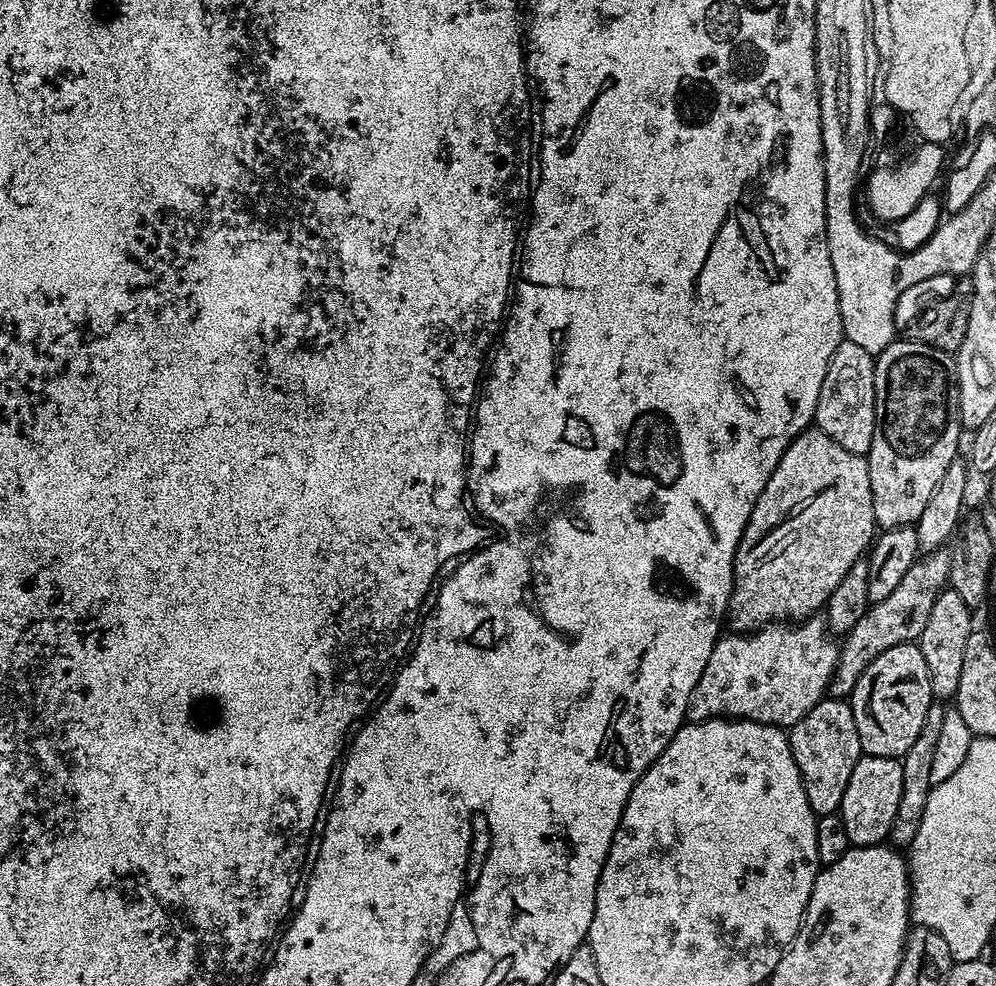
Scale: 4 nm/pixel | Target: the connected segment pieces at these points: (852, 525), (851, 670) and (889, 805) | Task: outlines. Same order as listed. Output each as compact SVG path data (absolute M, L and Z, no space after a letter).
M806 430L798 438L786 446L774 474L770 474L770 482L762 490L758 502L754 502L754 510L744 527L742 538L738 542L738 550L734 554L734 570L732 571L732 593L728 599L728 611L726 613L727 623L733 624L737 633L743 634L755 629L765 627L777 622L803 622L815 617L816 612L827 605L830 594L834 594L834 586L846 578L846 570L854 566L854 562L860 560L869 546L873 543L877 535L878 525L874 518L874 502L872 501L872 491L870 490L870 474L868 473L867 459L858 454L850 454L850 450L842 450L834 438L830 438L825 432L819 430Z
M947 547L923 553L916 563L910 566L910 570L906 570L906 578L898 582L896 589L888 597L882 598L882 602L868 607L866 614L858 618L856 625L843 637L840 657L832 681L828 683L829 697L851 697L858 678L864 673L866 666L870 666L870 662L878 658L878 654L890 650L890 646L919 641L922 630L926 630L926 621L930 619L930 606L934 606L938 594L945 591L951 557L951 551Z
M861 755L858 766L854 766L854 774L850 774L846 794L842 794L838 813L842 826L846 826L849 845L865 848L871 844L885 843L889 830L894 826L894 814L898 811L901 798L902 766L899 759Z

